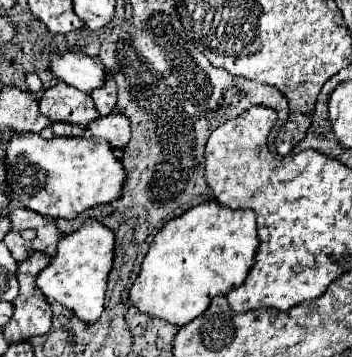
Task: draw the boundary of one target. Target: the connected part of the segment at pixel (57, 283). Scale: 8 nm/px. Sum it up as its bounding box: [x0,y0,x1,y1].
[38,219,114,323]

